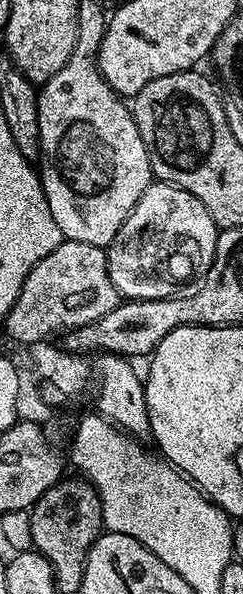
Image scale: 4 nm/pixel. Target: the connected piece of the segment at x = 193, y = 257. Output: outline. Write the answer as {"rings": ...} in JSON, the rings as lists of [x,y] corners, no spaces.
{"rings":[[[153,181],[142,193],[138,205],[126,217],[122,229],[114,237],[108,252],[108,272],[118,289],[118,293],[125,299],[170,299],[181,290],[183,283],[192,278],[203,277],[208,266],[216,256],[216,237],[218,228],[210,217],[206,205],[198,201],[186,189],[176,187],[172,183]]]}

